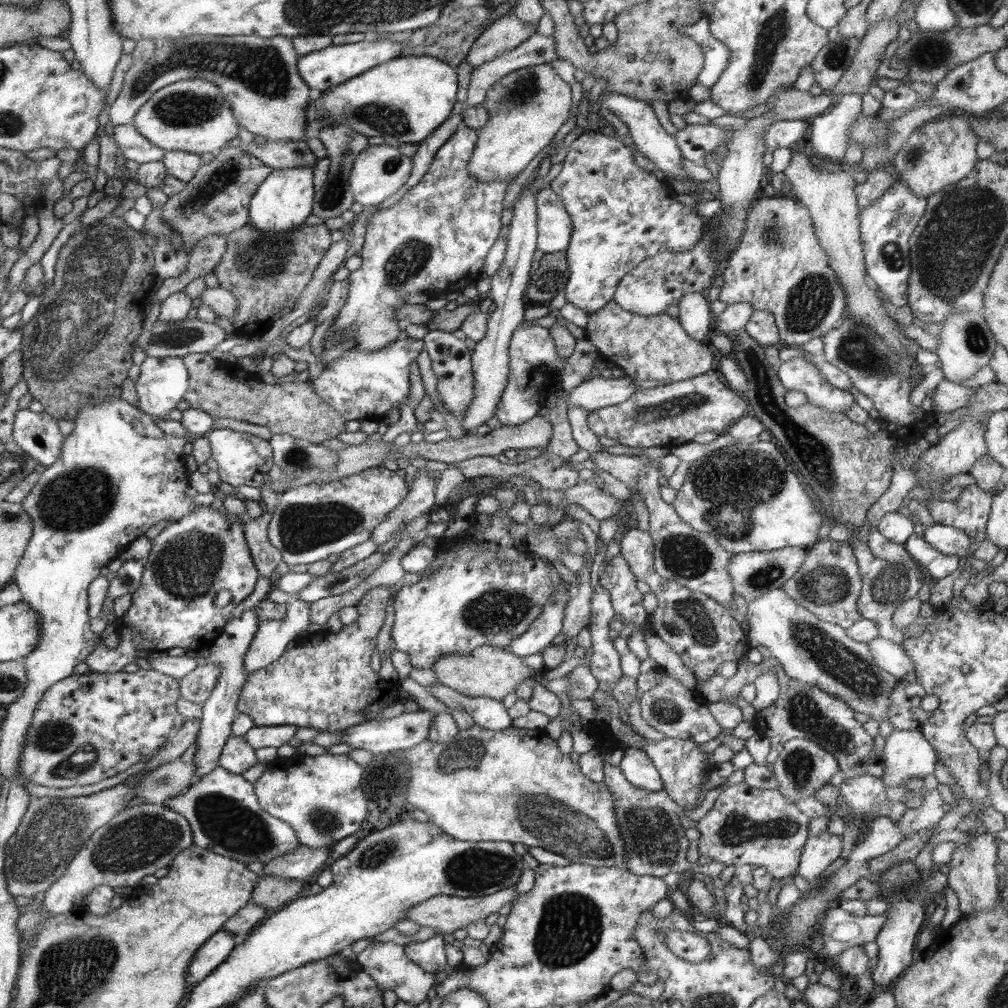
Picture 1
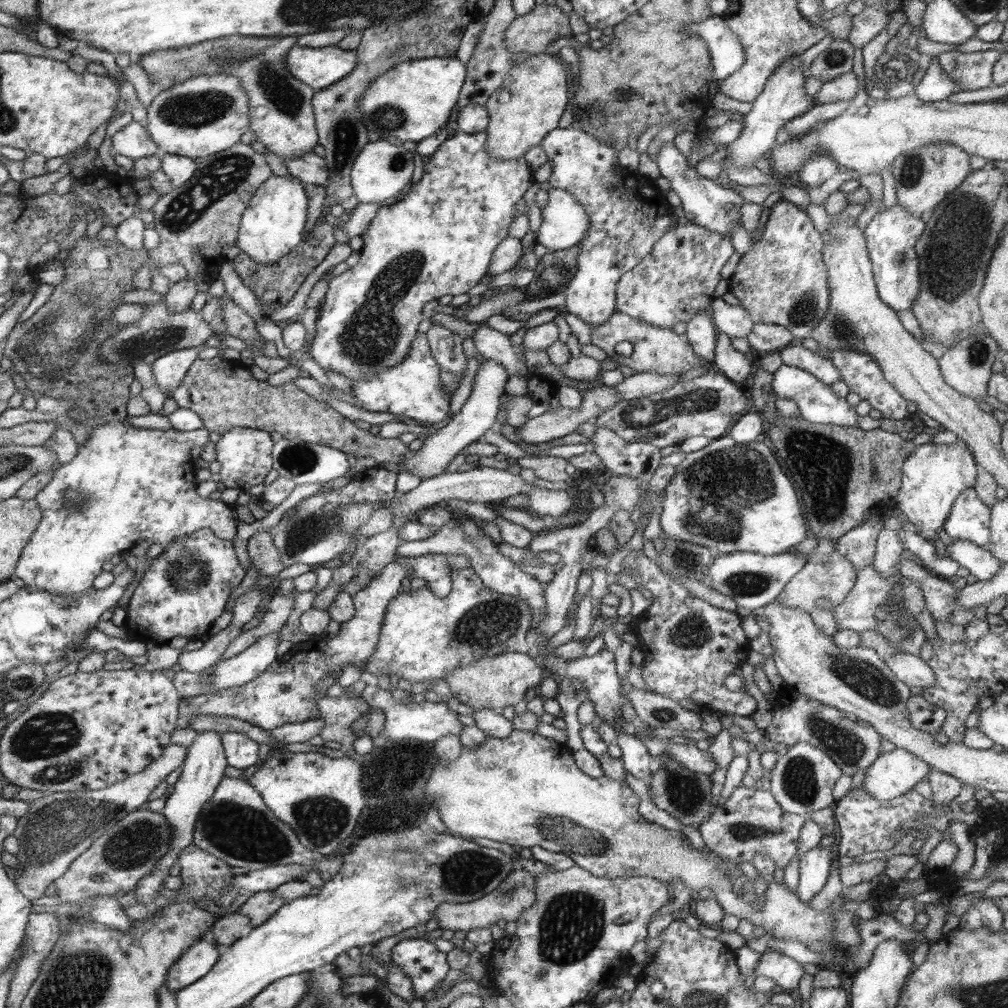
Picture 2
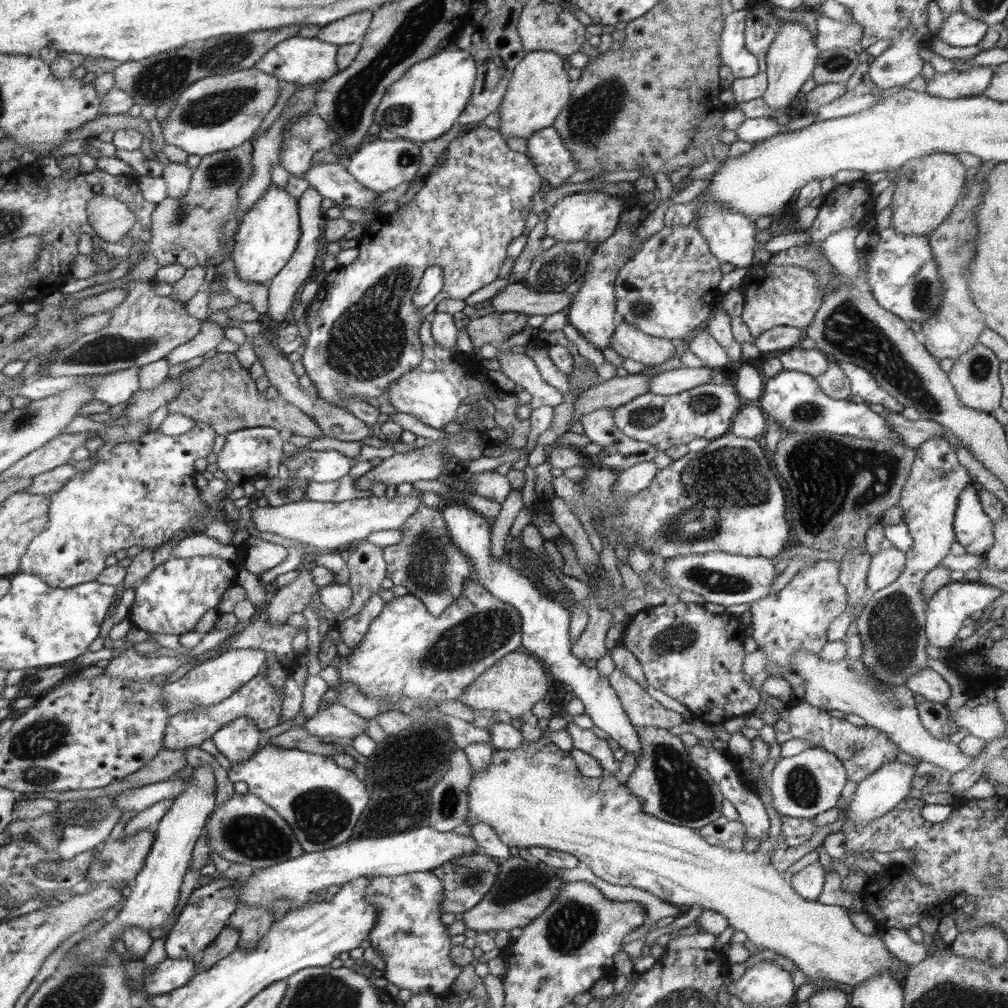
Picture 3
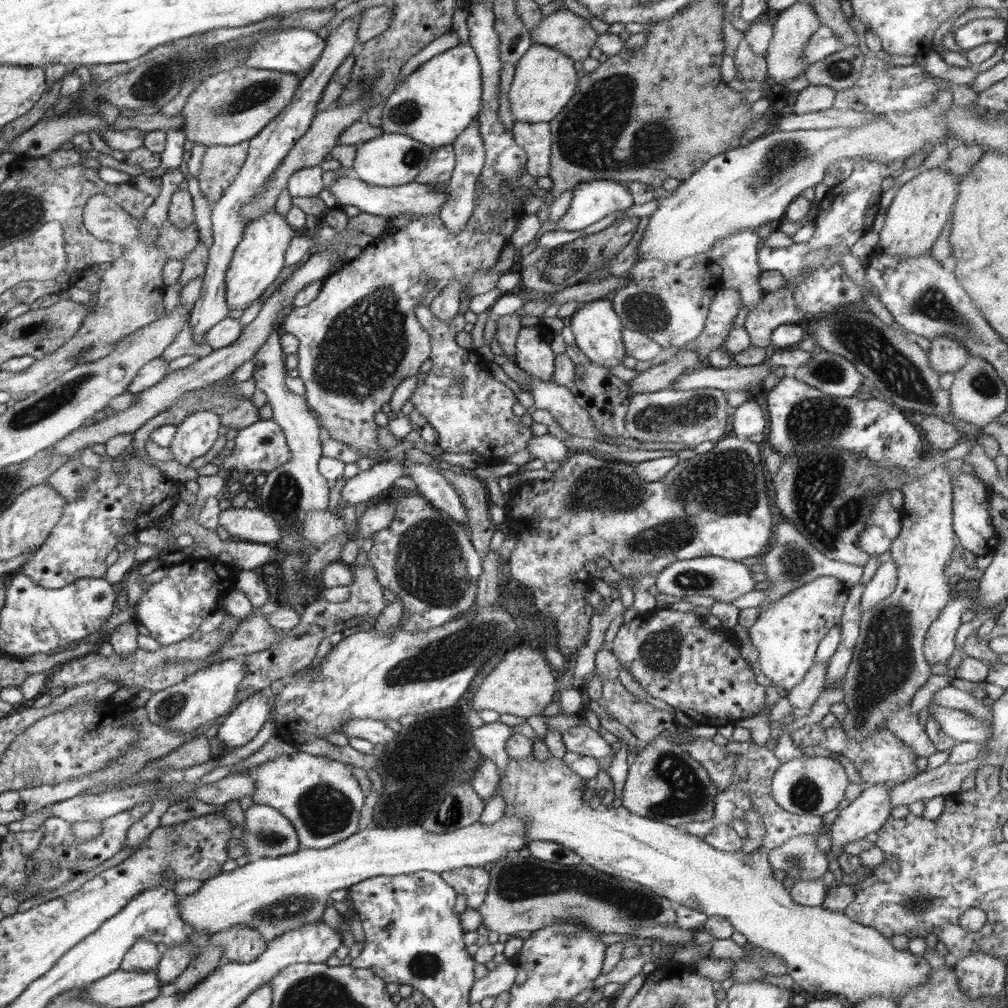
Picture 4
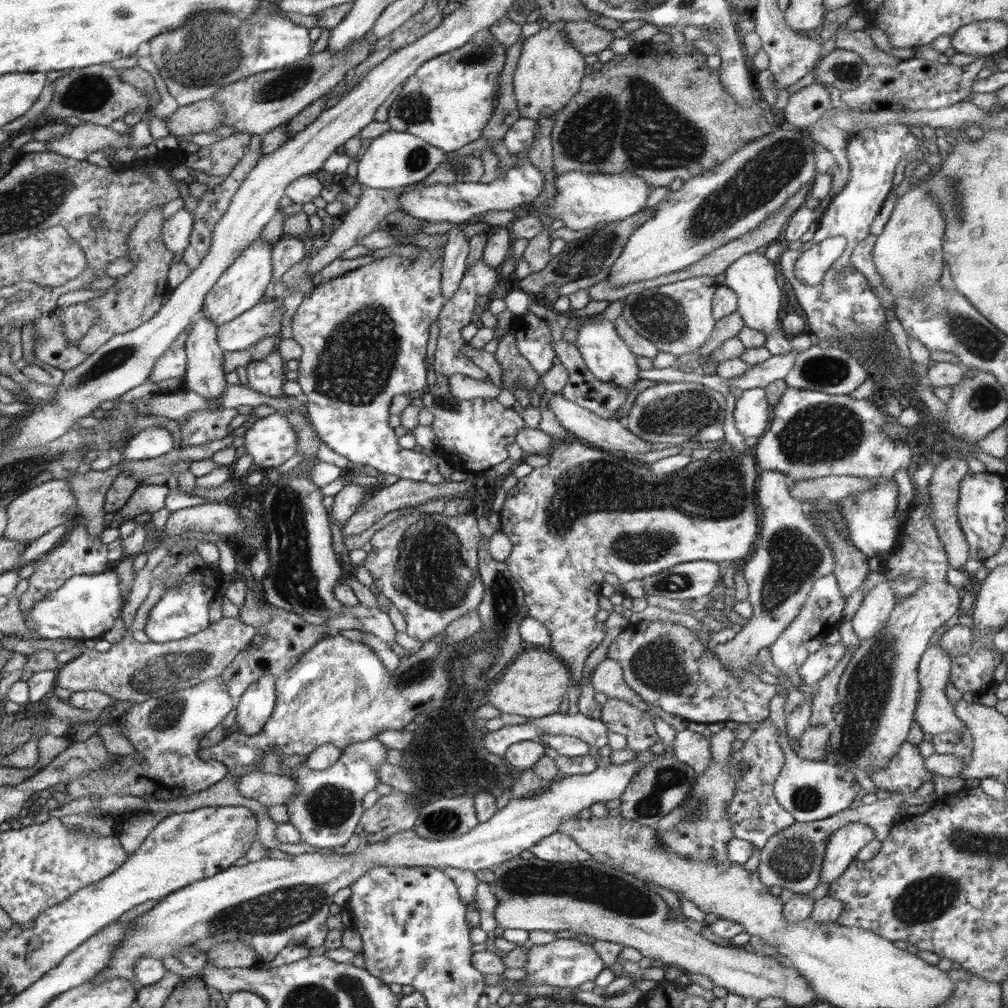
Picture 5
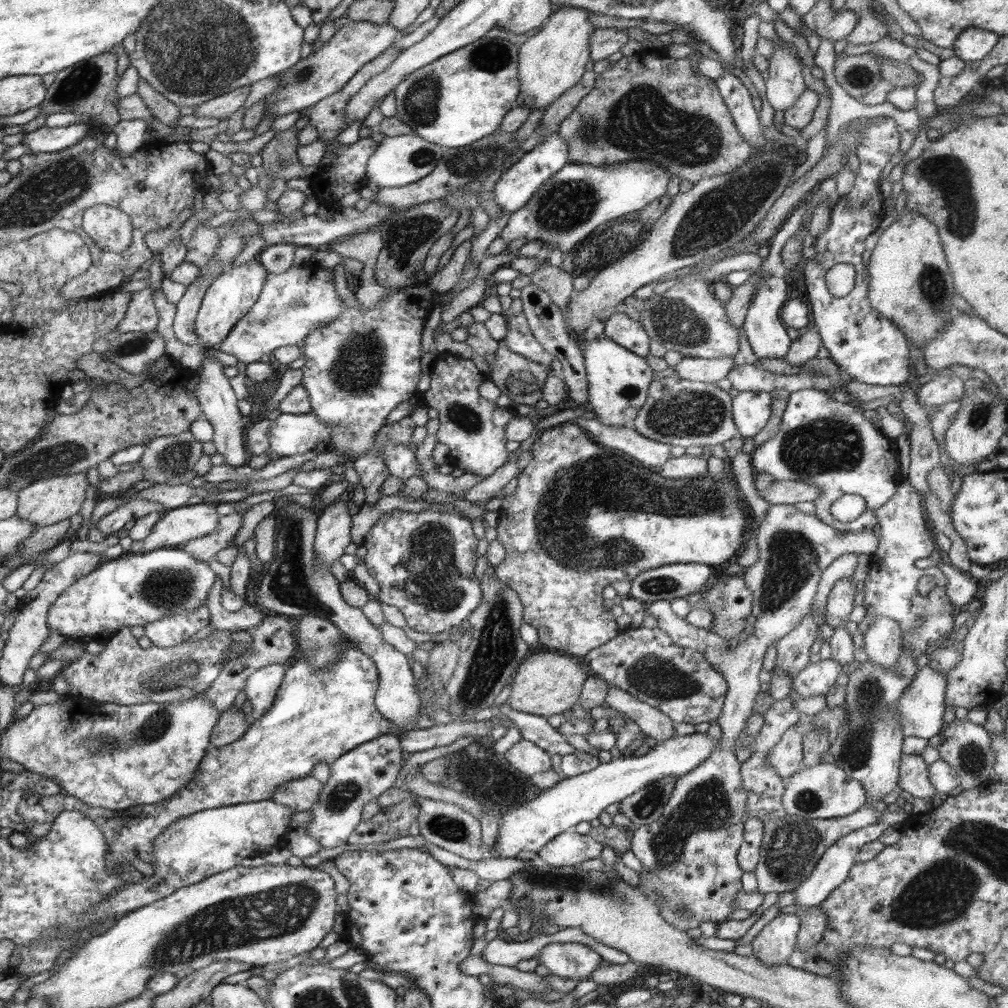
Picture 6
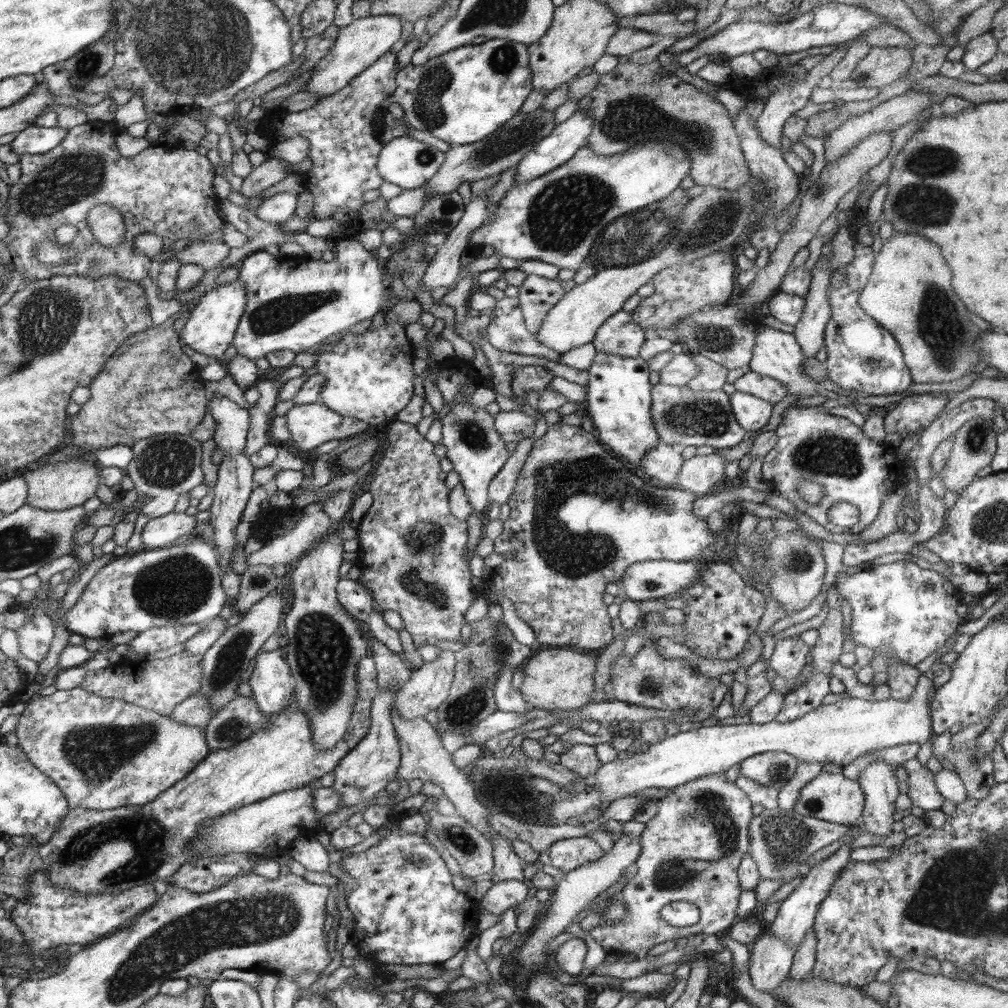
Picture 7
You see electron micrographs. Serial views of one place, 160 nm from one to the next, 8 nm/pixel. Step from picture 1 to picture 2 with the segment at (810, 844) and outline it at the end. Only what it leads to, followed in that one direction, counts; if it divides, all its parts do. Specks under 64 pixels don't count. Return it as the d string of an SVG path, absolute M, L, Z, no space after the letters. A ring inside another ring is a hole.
M814 847L799 859L799 883L795 890L801 902L810 901L824 888L830 866L834 865L835 848Z

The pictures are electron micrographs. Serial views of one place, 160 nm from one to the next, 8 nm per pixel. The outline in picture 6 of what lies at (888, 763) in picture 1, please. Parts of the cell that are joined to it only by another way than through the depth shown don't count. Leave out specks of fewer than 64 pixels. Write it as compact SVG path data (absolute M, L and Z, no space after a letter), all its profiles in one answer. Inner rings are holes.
M903 809L895 813L884 812L874 824L860 830L855 830L839 838L832 846L825 850L825 853L818 860L817 866L814 867L813 873L793 890L796 895L796 902L794 904L808 909L808 907L816 907L822 902L825 902L833 890L836 890L848 878L850 869L857 864L857 856L860 849L865 844L878 840L884 830L888 830L891 827L898 827L908 818L906 813Z

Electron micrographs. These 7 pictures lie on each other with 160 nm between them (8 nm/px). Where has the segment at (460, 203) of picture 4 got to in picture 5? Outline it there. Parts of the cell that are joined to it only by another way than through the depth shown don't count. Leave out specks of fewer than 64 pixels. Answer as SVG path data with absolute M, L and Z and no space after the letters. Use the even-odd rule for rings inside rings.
M452 228L446 234L448 240L442 258L444 266L441 274L441 294L448 300L456 294L467 270L469 240L464 231L458 228Z

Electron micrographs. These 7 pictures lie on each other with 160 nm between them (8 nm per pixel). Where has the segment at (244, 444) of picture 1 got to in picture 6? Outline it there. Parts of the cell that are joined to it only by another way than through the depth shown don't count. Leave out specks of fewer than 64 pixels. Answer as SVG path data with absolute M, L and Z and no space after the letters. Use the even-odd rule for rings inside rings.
M280 414L272 421L268 436L270 448L268 454L274 458L304 454L316 447L329 444L330 430L314 414Z

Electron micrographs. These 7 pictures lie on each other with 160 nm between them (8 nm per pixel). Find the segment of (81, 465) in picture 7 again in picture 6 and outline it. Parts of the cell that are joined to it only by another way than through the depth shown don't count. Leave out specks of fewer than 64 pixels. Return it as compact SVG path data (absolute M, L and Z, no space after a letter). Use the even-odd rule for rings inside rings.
M86 473L69 475L54 475L52 478L38 479L33 485L21 488L18 493L17 514L21 519L32 521L35 526L48 526L62 522L74 516L82 508L86 500L86 486L88 486Z

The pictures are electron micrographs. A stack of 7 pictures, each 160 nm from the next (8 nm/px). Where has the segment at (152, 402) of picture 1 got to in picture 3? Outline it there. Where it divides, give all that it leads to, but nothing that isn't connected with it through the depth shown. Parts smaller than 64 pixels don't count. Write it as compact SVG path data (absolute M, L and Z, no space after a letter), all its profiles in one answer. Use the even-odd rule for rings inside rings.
M202 321L200 330L193 340L177 346L172 353L168 354L166 359L169 360L171 366L188 362L188 360L192 360L196 356L204 356L206 352L214 350L225 339L224 328L220 327L218 323Z

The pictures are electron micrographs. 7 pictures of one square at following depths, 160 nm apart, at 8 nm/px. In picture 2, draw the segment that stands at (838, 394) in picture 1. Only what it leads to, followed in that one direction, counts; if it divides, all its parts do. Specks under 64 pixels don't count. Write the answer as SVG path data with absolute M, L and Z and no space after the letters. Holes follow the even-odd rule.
M783 364L773 372L771 387L778 399L787 398L788 400L793 400L798 407L796 416L807 422L846 427L858 425L860 416L856 412L856 407L850 405L845 398L840 398L840 396L834 394L829 385L826 385L805 370Z

